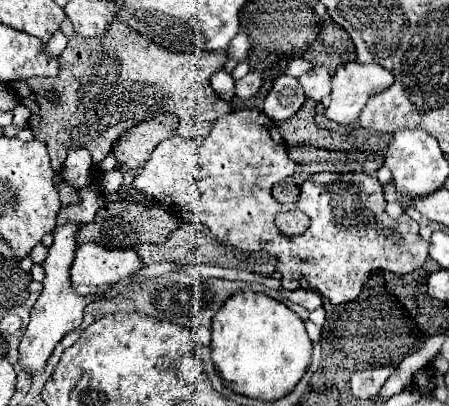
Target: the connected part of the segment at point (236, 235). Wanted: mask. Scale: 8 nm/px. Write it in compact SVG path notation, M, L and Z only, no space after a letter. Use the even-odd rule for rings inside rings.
M235 110L227 116L221 116L211 134L205 140L185 140L181 136L171 136L157 144L151 152L147 168L135 176L133 186L147 192L149 196L161 202L163 194L173 194L181 208L181 216L187 220L195 220L207 224L215 236L233 238L237 244L247 240L247 250L267 250L277 256L277 272L283 274L283 282L287 290L295 290L299 286L299 276L303 276L315 292L327 298L331 304L343 304L357 298L371 272L387 270L393 274L409 274L421 268L427 260L427 242L419 234L419 226L405 212L399 220L391 218L385 210L387 202L383 198L383 190L375 176L367 174L333 174L319 172L313 178L307 178L301 186L301 196L293 206L279 206L279 202L271 196L271 188L281 178L287 178L295 172L295 162L289 160L285 142L275 126L263 112L257 110ZM279 210L303 210L311 218L311 228L295 238L283 236L273 218Z

